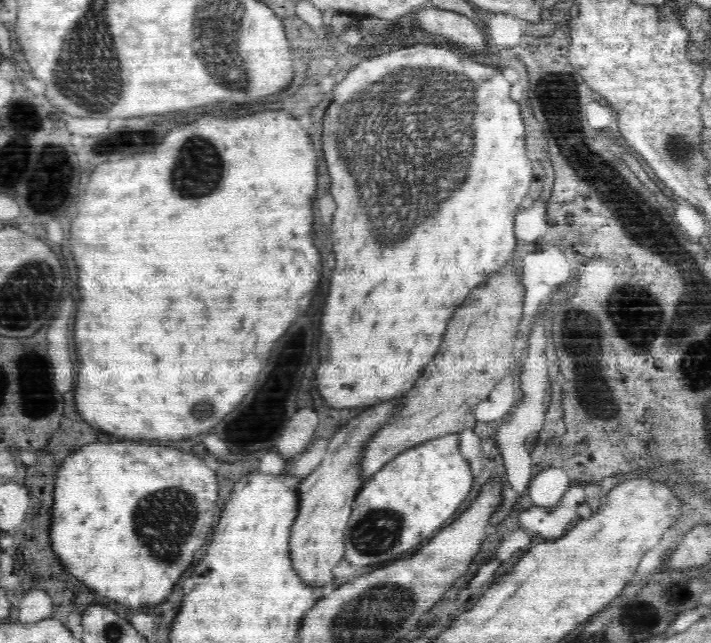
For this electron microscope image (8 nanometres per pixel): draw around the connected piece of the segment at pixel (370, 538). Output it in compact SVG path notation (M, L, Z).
M459 433L440 435L434 440L418 444L398 454L394 460L383 466L378 474L371 476L372 478L365 480L352 503L352 514L343 539L344 559L359 572L362 572L362 568L372 568L378 564L386 566L402 554L413 552L412 548L428 541L429 537L446 524L448 518L456 514L458 506L468 498L472 482L475 480L471 466L461 453Z

